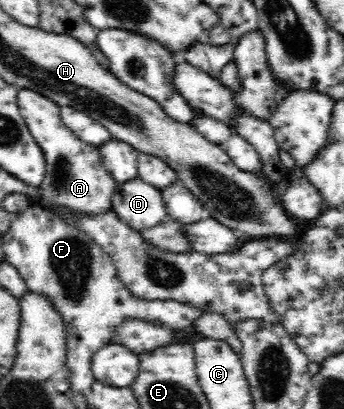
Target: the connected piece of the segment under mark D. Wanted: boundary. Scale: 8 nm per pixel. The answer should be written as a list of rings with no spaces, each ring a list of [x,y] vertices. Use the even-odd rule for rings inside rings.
[[[142,178],[119,182],[112,196],[113,210],[138,232],[167,220],[162,192]]]

